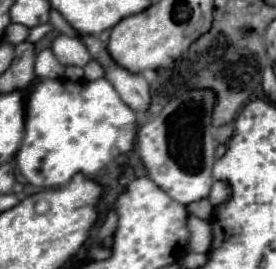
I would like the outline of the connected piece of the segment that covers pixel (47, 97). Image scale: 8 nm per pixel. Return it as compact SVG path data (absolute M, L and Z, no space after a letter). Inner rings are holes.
M102 77L98 81L42 79L26 103L26 133L16 153L16 165L36 187L62 187L74 175L94 175L112 159L132 149L136 115Z

